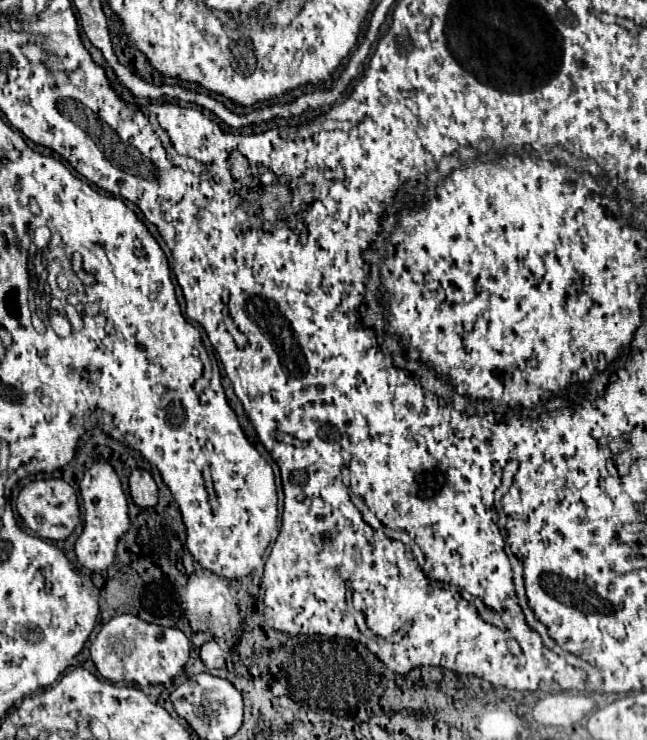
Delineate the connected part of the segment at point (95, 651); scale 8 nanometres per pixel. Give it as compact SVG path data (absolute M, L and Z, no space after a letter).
M118 615L98 631L90 655L100 675L108 681L133 683L140 687L165 685L184 669L190 659L190 641L176 627L160 627L136 615Z

